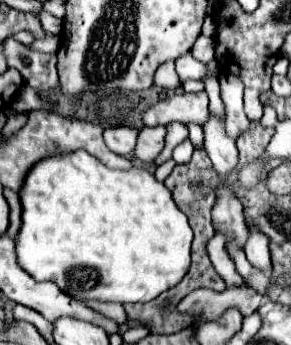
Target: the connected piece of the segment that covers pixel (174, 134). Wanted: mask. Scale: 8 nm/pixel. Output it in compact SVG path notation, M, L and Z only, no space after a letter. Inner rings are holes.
M169 123L167 125L167 137L165 137L165 147L163 151L157 155L155 163L161 165L167 159L171 159L171 151L175 149L175 145L179 145L183 139L187 139L187 127L181 123Z

